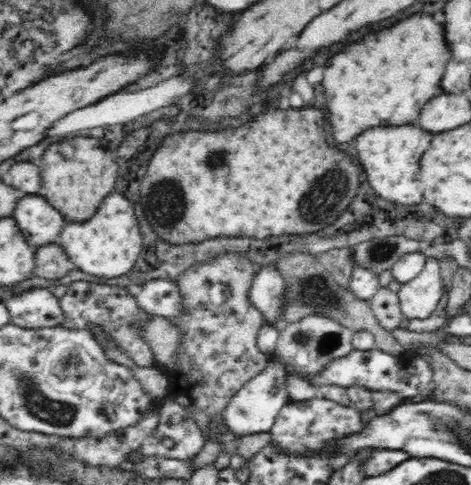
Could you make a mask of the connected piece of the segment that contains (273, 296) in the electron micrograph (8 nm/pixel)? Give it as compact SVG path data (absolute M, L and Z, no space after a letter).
M275 265L258 270L252 278L253 284L249 292L254 305L264 313L266 324L280 326L279 304L281 303L281 278L277 276Z

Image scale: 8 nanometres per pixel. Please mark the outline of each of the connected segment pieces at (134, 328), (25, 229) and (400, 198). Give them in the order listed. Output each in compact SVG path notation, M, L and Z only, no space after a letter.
M74 281L69 285L66 294L60 298L62 307L68 315L66 327L85 327L88 321L100 323L116 341L124 347L127 356L138 366L157 366L157 355L150 341L146 339L146 328L155 318L155 314L146 311L138 303L138 297L130 294L127 287L114 285L104 286L104 284L90 284L88 281Z
M26 196L19 200L12 219L26 242L35 248L52 244L66 224L62 214L40 196Z
M400 126L394 130L368 130L362 138L356 138L354 148L362 168L366 170L368 186L386 202L398 206L414 206L422 202L420 158L430 146L430 134L416 126Z

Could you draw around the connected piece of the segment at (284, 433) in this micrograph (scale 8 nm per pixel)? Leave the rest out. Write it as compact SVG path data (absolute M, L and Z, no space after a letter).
M316 397L304 401L291 401L283 406L276 415L275 421L270 425L270 440L273 450L277 452L277 456L285 456L285 458L336 458L342 454L342 442L350 436L358 436L366 430L368 424L368 416L362 418L362 411L357 406L350 403L336 402L325 397Z

